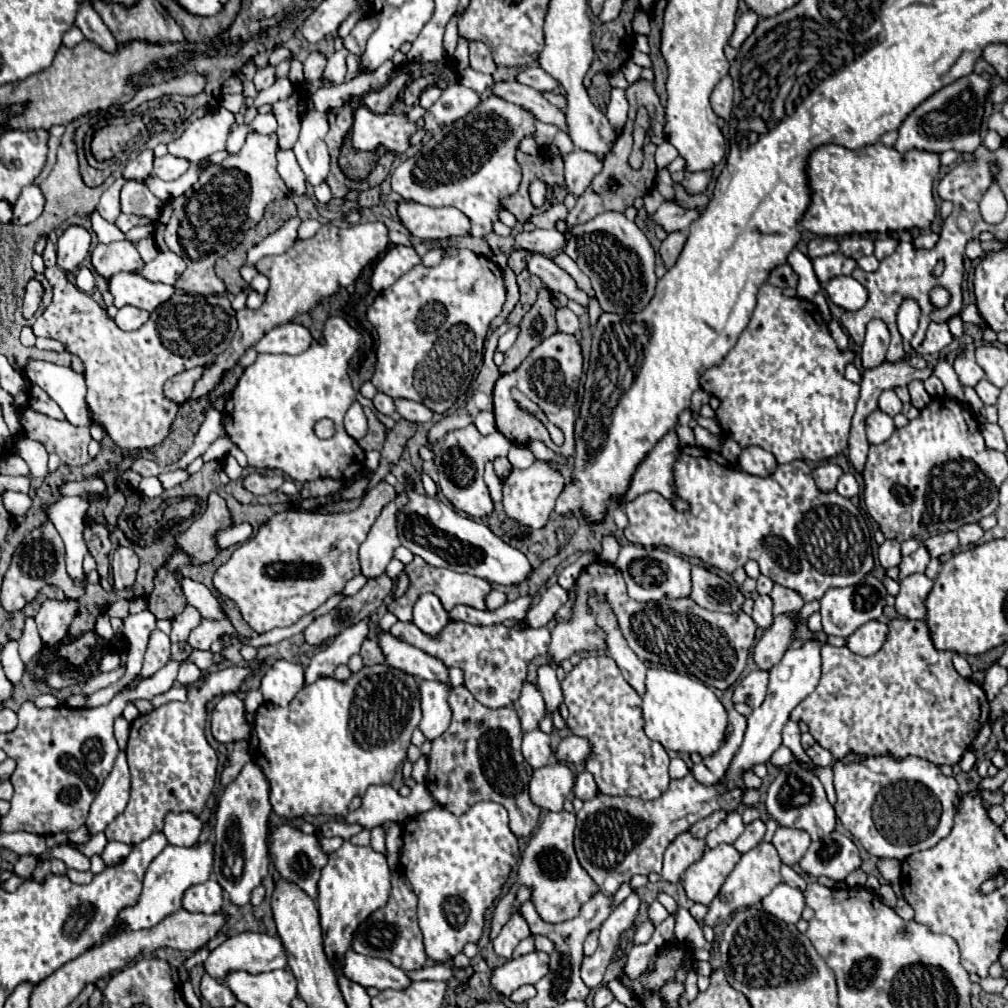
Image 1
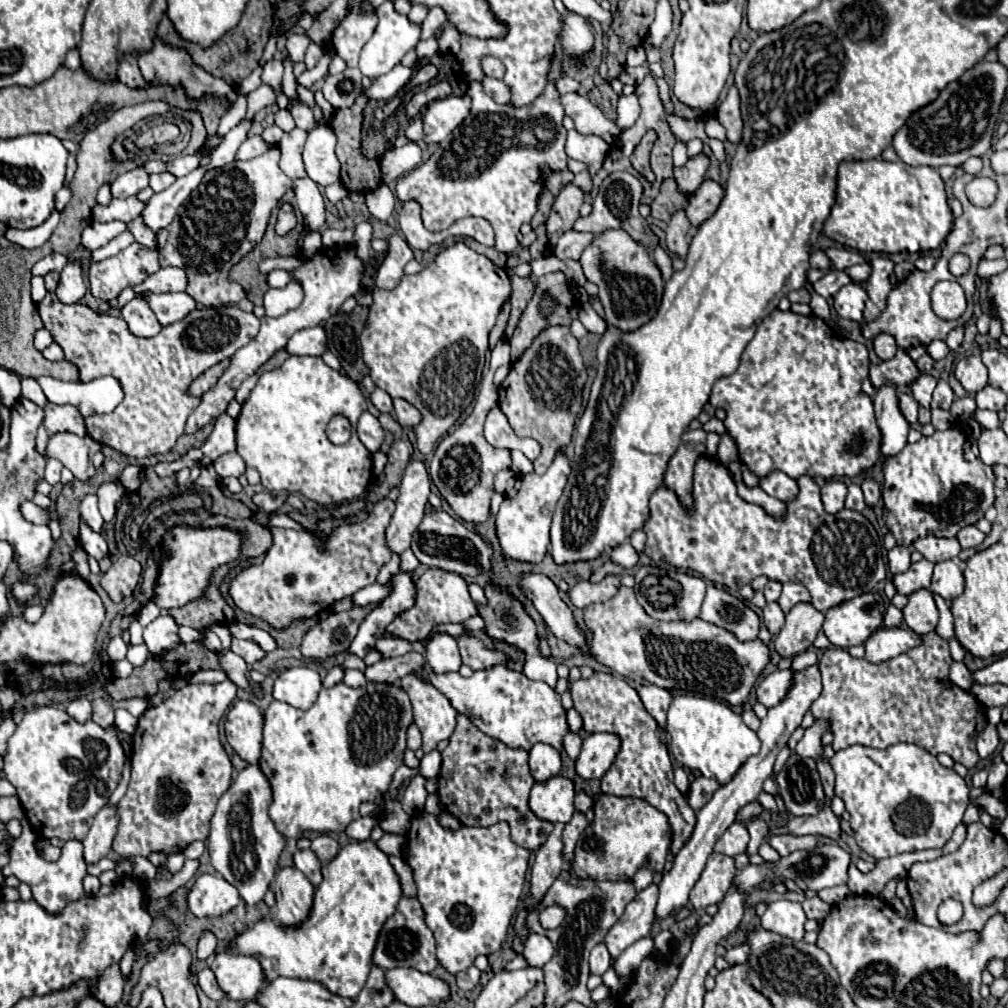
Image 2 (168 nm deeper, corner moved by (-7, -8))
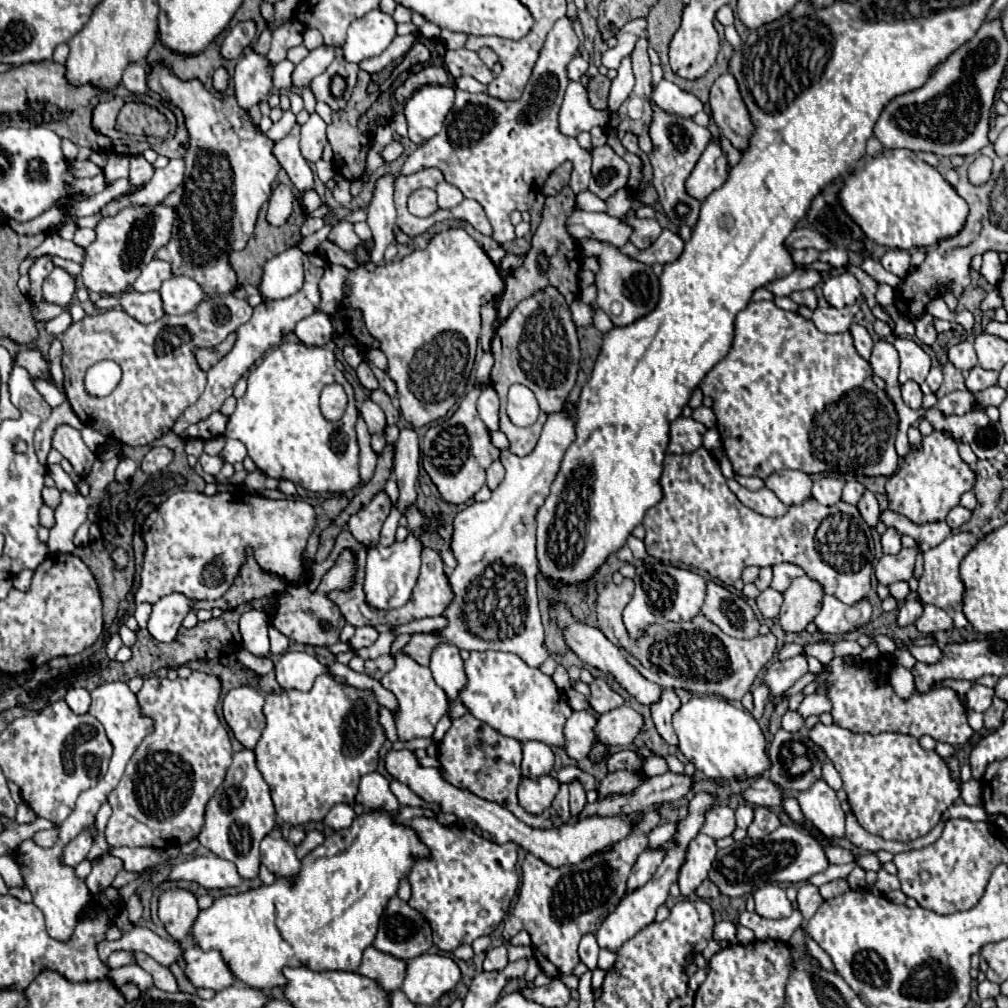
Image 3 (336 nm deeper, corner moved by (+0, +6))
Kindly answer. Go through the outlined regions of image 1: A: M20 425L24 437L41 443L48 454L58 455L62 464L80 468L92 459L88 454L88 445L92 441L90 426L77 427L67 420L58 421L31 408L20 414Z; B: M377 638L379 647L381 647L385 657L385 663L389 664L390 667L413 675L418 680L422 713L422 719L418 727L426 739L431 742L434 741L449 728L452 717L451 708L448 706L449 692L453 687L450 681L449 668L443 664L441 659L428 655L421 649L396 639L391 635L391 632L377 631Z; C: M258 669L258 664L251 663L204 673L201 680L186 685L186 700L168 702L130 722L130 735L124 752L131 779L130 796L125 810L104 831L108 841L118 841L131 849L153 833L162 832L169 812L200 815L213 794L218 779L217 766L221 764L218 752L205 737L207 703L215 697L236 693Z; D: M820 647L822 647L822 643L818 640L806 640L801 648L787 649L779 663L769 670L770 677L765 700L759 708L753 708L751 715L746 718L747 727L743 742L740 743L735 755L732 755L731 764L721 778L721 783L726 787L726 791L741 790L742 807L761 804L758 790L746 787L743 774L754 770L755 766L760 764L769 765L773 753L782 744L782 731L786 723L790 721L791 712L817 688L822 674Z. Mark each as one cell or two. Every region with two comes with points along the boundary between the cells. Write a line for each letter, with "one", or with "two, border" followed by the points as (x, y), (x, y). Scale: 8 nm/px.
A: one
B: two, border (418, 680), (426, 679), (442, 682), (449, 690)
C: one
D: one

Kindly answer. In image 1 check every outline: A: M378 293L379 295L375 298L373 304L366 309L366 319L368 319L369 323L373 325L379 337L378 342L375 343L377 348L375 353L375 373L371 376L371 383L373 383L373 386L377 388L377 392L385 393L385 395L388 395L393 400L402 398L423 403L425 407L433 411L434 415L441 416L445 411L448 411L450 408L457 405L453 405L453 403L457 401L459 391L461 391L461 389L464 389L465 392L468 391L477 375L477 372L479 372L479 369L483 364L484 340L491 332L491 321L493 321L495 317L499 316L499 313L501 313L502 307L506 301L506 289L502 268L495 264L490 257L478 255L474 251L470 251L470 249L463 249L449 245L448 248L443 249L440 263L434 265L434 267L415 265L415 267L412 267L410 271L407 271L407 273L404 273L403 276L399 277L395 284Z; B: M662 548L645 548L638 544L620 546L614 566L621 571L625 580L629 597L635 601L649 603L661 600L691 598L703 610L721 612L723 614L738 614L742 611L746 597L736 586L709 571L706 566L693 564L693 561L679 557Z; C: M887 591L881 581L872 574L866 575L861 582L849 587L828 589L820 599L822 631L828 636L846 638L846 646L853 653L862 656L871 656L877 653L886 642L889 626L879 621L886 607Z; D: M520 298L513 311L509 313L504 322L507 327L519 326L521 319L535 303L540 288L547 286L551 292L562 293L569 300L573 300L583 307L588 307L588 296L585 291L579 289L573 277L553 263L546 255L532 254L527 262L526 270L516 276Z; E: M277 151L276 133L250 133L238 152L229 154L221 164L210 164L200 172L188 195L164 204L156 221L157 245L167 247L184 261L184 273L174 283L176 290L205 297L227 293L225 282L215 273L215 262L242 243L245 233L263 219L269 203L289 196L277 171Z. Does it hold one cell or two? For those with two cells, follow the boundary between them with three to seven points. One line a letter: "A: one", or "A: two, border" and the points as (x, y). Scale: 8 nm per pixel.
A: one
B: two, border (693, 564), (690, 570), (690, 597)
C: two, border (877, 620), (864, 622), (846, 638)
D: two, border (525, 270), (534, 274), (544, 285)
E: one

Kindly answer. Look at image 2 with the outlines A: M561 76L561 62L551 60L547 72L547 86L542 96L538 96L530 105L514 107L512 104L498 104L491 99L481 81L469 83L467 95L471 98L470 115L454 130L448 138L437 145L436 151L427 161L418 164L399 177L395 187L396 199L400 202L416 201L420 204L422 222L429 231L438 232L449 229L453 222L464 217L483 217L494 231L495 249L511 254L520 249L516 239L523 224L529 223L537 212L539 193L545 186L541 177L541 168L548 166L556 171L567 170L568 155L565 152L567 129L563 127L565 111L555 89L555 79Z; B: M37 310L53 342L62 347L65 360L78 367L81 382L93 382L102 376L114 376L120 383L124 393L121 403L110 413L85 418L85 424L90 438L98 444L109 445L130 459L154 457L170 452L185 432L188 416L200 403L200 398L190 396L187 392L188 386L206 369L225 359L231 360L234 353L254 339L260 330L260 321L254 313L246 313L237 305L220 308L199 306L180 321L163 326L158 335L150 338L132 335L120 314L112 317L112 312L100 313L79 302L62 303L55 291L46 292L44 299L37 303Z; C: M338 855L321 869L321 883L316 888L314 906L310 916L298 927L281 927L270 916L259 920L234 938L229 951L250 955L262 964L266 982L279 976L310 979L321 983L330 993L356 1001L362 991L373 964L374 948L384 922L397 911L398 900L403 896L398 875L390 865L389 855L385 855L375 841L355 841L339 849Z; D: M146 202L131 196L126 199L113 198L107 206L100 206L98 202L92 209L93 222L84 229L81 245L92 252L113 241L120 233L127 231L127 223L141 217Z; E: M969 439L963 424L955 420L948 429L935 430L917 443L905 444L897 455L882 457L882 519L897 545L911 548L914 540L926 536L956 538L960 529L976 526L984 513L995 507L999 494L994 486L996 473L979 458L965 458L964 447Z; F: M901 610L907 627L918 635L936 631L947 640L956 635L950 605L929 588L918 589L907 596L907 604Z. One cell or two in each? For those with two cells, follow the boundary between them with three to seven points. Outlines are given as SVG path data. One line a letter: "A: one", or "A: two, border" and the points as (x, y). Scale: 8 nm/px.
A: one
B: one
C: one
D: two, border (93, 222), (116, 219), (126, 223)
E: one
F: two, border (933, 593), (933, 600), (938, 611), (938, 620), (934, 630)

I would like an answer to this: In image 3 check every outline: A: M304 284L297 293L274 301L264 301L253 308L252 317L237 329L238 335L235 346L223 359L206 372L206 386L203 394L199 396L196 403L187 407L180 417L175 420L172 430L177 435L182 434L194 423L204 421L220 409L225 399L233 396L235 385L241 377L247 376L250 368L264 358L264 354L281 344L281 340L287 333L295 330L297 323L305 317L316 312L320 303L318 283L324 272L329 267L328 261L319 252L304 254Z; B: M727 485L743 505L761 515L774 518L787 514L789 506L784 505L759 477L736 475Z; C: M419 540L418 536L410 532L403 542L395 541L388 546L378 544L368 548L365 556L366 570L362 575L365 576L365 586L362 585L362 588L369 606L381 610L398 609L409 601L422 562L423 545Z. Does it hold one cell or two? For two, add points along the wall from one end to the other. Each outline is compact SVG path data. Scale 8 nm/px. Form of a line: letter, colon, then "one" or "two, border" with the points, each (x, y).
A: one
B: two, border (735, 478), (740, 484), (751, 490), (764, 486)
C: one

